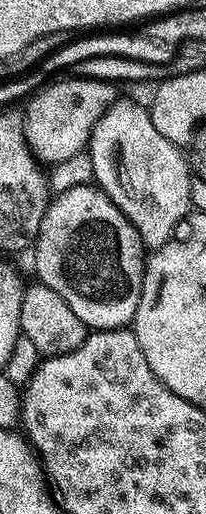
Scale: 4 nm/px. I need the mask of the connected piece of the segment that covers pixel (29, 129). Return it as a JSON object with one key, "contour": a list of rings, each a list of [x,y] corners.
{"contour":[[[66,76],[62,82],[50,81],[24,103],[25,139],[34,159],[41,164],[67,160],[88,147],[89,137],[107,108],[118,101],[118,87],[111,82]]]}

